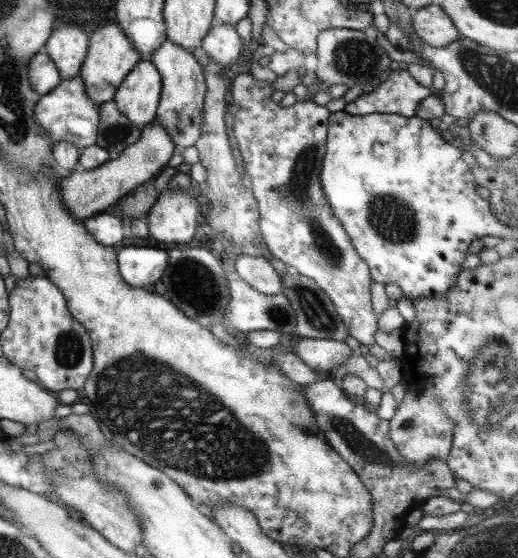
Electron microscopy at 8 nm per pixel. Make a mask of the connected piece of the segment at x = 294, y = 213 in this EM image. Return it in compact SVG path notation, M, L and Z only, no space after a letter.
M239 71L236 75L231 76L229 84L231 85L231 98L228 102L231 103L231 105L233 104L239 107L239 110L234 113L233 137L235 137L237 149L239 149L239 153L241 154L243 171L245 171L245 175L247 175L247 179L249 179L248 187L251 189L253 199L255 199L258 205L258 227L259 231L261 231L261 235L263 235L263 241L267 249L269 249L269 252L273 257L275 257L275 259L279 259L279 261L284 263L289 270L295 271L302 276L307 276L309 279L312 279L316 286L318 286L324 292L324 295L327 295L327 298L332 302L340 321L347 327L349 336L356 339L359 342L359 345L372 346L375 343L374 333L377 332L378 327L376 323L377 317L374 315L370 303L369 285L372 279L369 275L369 268L367 267L367 264L359 256L357 256L357 252L353 250L351 242L347 239L345 230L341 228L339 222L337 222L337 218L331 214L331 208L329 208L329 203L325 200L325 194L323 194L321 184L319 183L319 171L326 144L325 139L327 118L330 114L329 110L327 110L325 106L317 105L312 101L297 101L291 106L286 107L282 107L278 103L273 103L273 101L271 101L271 94L274 90L271 88L271 84L267 81L254 79L251 74L246 71Z

